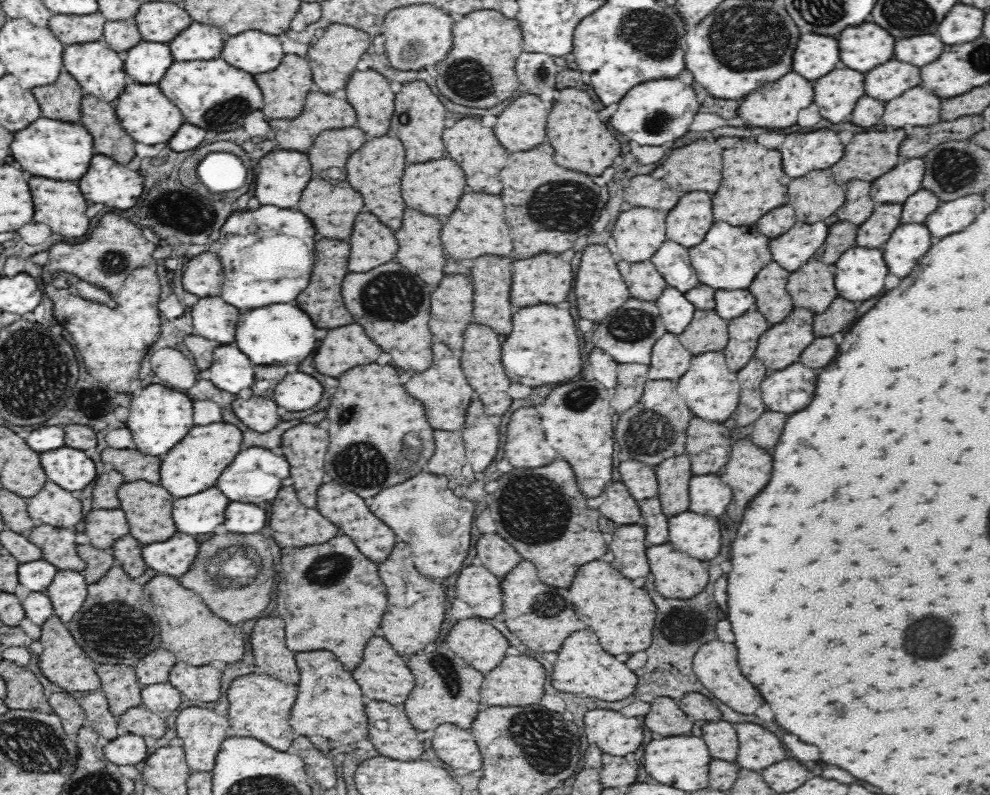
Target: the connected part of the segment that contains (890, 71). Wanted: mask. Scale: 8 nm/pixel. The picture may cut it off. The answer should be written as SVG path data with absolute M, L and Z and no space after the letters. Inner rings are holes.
M888 60L886 64L866 72L866 94L876 100L892 100L902 96L908 88L920 86L920 68L904 64L898 60Z

